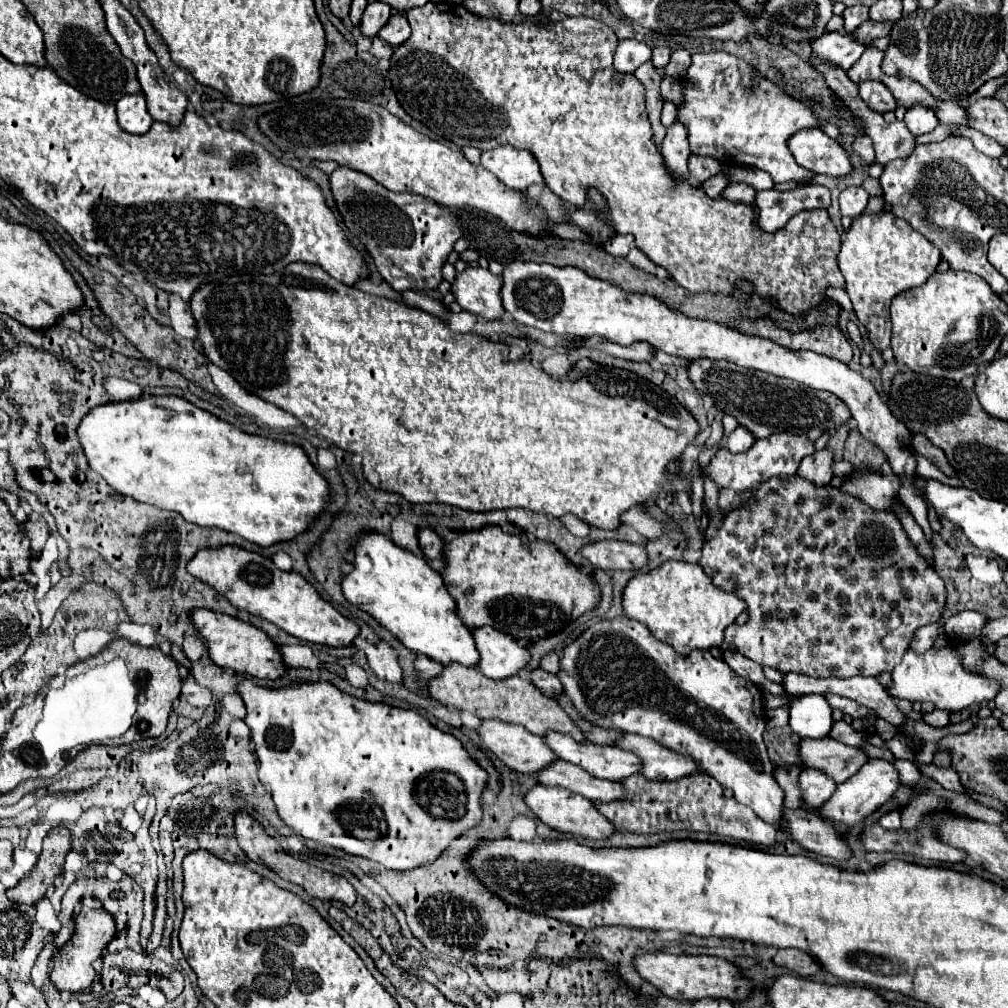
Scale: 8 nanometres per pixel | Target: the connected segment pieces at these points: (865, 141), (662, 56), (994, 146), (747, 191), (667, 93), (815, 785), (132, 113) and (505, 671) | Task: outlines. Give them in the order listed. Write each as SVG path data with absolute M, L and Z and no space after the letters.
M868 135L855 139L852 144L852 151L859 155L868 164L873 164L875 161L872 140Z
M655 47L651 61L653 61L655 67L665 67L669 63L669 57L671 57L671 49L667 49L667 47Z
M951 127L951 131L953 131L955 135L959 135L959 137L969 137L969 139L973 141L973 145L975 145L981 153L985 153L985 155L989 155L989 157L997 157L997 159L999 159L1001 155L1007 153L1003 145L999 145L995 139L983 135L981 131L967 129L967 127Z
M731 181L727 185L727 189L723 191L723 197L729 201L737 201L737 203L753 203L755 201L757 191L743 181Z
M665 76L660 91L665 101L673 102L678 108L685 101L680 79Z
M805 769L799 777L799 787L809 805L823 807L833 795L837 783L819 769Z
M143 91L133 93L133 95L123 95L117 101L117 117L119 117L119 125L127 131L127 133L147 133L149 127L153 125L153 117L147 109L145 103L145 95Z
M495 627L473 629L473 637L481 653L479 669L489 679L513 677L531 661L527 647L521 647L513 635L497 631Z

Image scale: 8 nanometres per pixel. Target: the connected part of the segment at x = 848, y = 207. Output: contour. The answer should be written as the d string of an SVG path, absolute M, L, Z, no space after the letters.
M847 187L845 191L841 191L839 195L839 207L841 207L841 215L849 215L849 217L857 217L865 211L867 207L867 191L863 187Z

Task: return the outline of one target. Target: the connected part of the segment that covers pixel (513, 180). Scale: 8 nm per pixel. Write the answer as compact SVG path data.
M499 145L491 151L483 151L481 167L491 171L509 189L525 191L533 183L543 183L537 159L513 145Z

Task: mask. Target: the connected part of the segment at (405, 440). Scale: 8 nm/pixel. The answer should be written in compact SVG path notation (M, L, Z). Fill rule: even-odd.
M303 261L289 263L285 269L273 275L229 277L223 283L203 285L191 299L191 311L197 321L199 341L211 363L233 375L249 393L289 411L307 429L315 429L339 449L359 453L363 457L363 473L373 487L399 493L411 503L449 503L477 513L513 507L523 507L553 517L563 517L571 513L587 525L599 529L617 529L621 525L621 513L629 511L635 505L647 505L651 497L659 495L659 491L671 495L677 495L679 491L691 493L691 485L689 481L685 481L683 471L679 471L677 475L669 475L667 465L671 461L679 461L683 449L695 443L699 423L675 397L671 397L667 391L653 385L645 377L639 377L637 373L631 373L627 369L599 365L591 359L579 359L569 369L569 373L559 379L545 373L543 369L537 369L527 357L521 357L519 361L509 361L509 347L505 343L491 341L477 333L455 333L435 315L429 315L417 307L407 307L399 301L363 293L333 279L319 265Z

